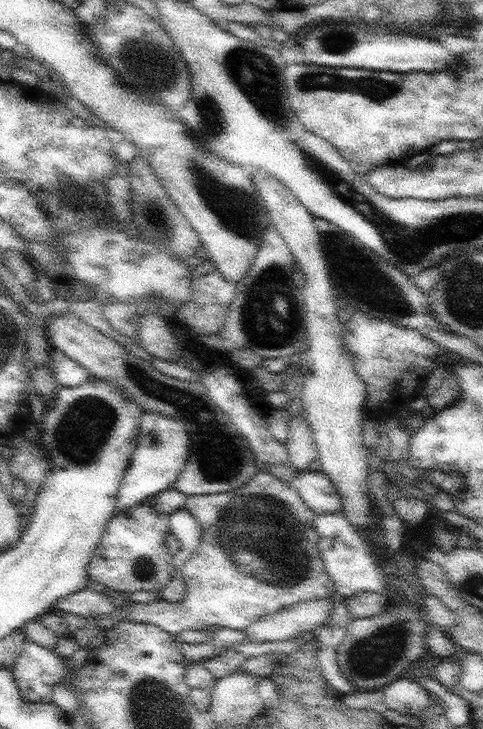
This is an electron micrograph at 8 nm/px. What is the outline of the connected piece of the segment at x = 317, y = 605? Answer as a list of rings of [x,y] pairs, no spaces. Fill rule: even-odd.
[[[330,594],[320,600],[292,604],[275,614],[265,616],[245,630],[252,642],[282,642],[296,638],[301,632],[309,635],[330,621],[332,613],[334,606]]]

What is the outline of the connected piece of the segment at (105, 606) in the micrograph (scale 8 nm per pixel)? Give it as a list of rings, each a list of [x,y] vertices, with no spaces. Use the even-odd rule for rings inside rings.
[[[84,587],[74,594],[58,600],[49,612],[56,614],[68,612],[86,618],[90,618],[90,616],[105,617],[112,614],[112,611],[116,611],[114,607],[116,607],[114,602],[108,596],[104,596],[104,592]]]

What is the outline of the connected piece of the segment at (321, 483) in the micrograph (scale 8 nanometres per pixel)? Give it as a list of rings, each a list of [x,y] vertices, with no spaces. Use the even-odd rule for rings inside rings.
[[[322,470],[307,471],[291,482],[316,515],[342,509],[342,497],[332,479]]]

